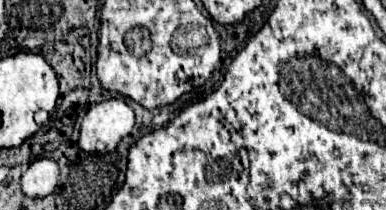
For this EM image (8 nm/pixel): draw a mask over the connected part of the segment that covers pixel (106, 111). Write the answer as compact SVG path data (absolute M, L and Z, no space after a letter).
M111 98L91 106L81 122L79 148L85 152L113 152L131 134L135 114L123 98Z

